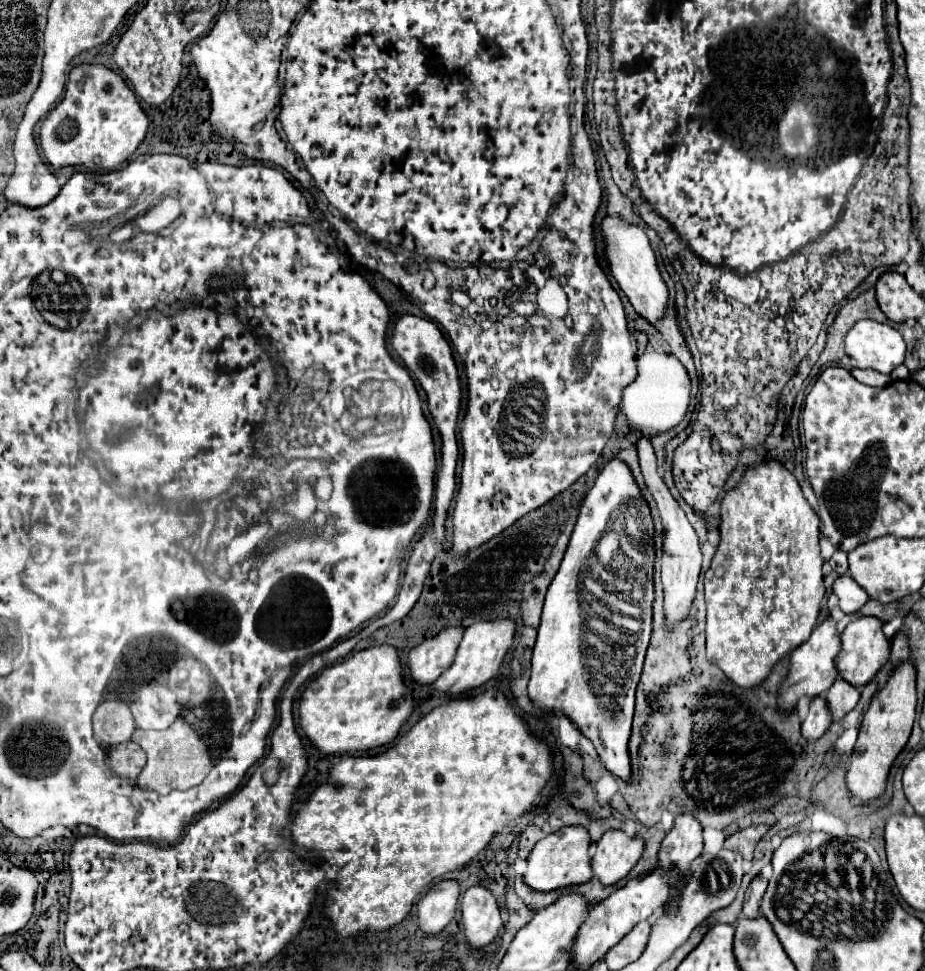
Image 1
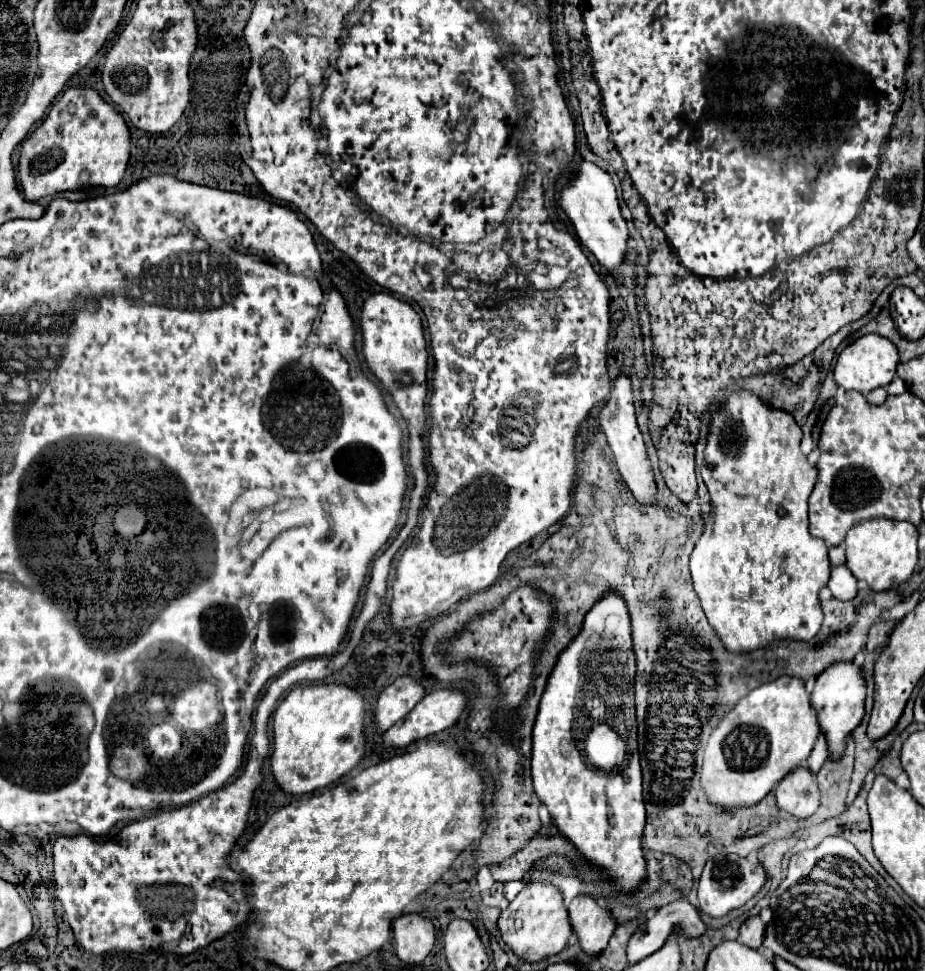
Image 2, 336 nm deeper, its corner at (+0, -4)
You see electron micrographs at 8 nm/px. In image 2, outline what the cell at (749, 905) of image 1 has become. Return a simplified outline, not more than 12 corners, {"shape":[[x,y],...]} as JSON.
{"shape":[[748,917],[740,925],[738,943],[756,949],[764,937],[764,921]]}

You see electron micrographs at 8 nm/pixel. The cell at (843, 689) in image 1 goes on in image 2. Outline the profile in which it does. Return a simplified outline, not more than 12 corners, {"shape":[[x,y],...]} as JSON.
{"shape":[[820,733],[806,763],[816,773],[828,759],[826,733]]}

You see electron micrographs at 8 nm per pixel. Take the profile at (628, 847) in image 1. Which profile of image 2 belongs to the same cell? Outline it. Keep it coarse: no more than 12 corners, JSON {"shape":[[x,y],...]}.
{"shape":[[590,895],[568,913],[582,949],[598,955],[614,933],[612,913]]}

